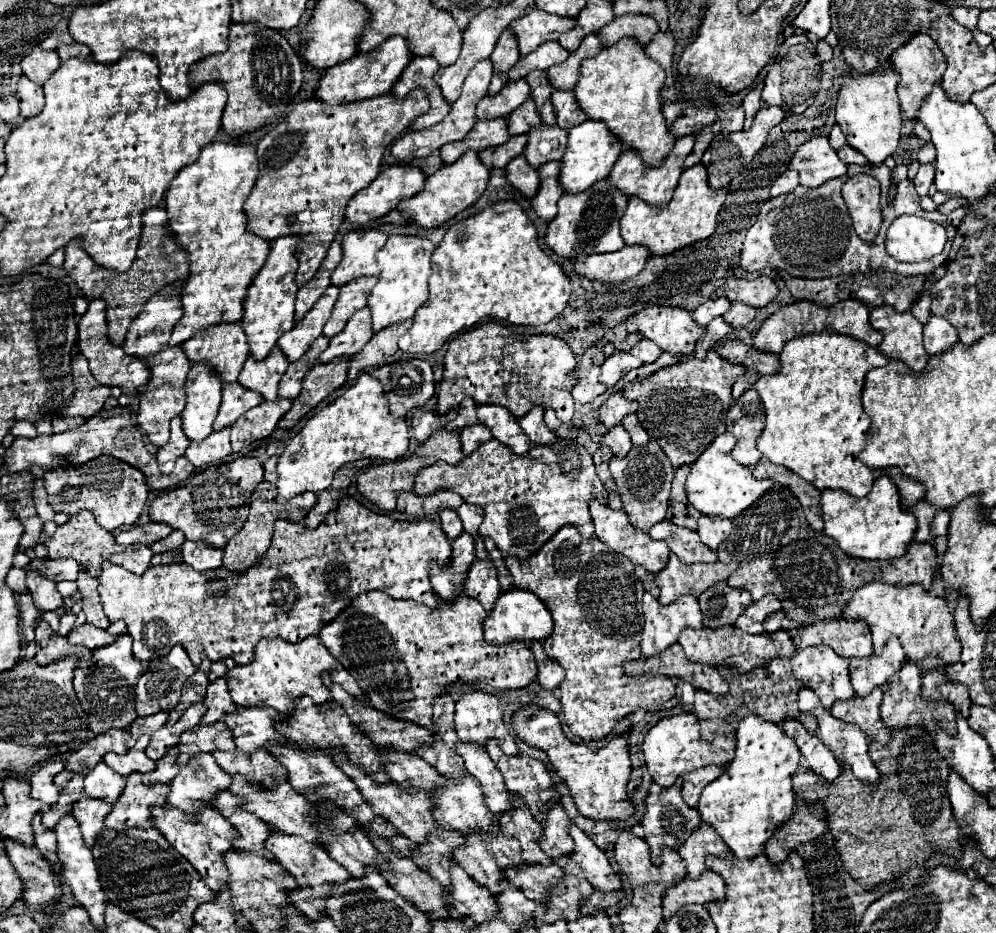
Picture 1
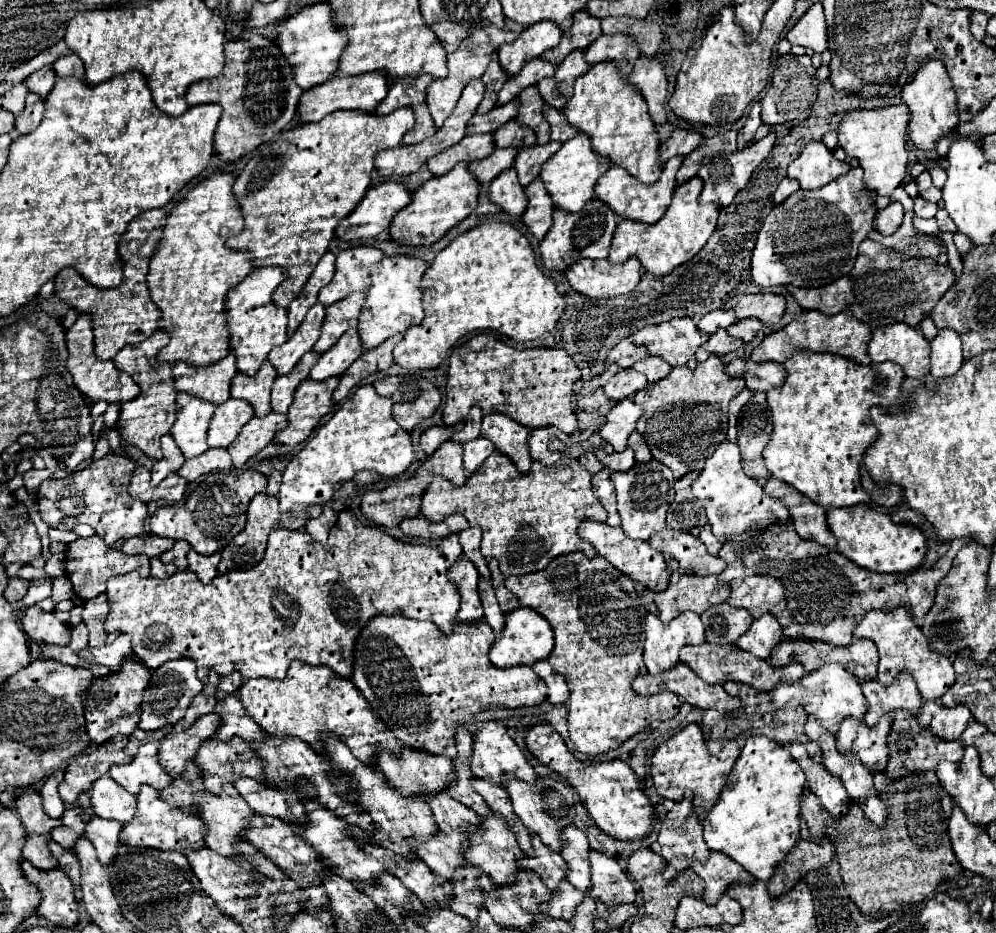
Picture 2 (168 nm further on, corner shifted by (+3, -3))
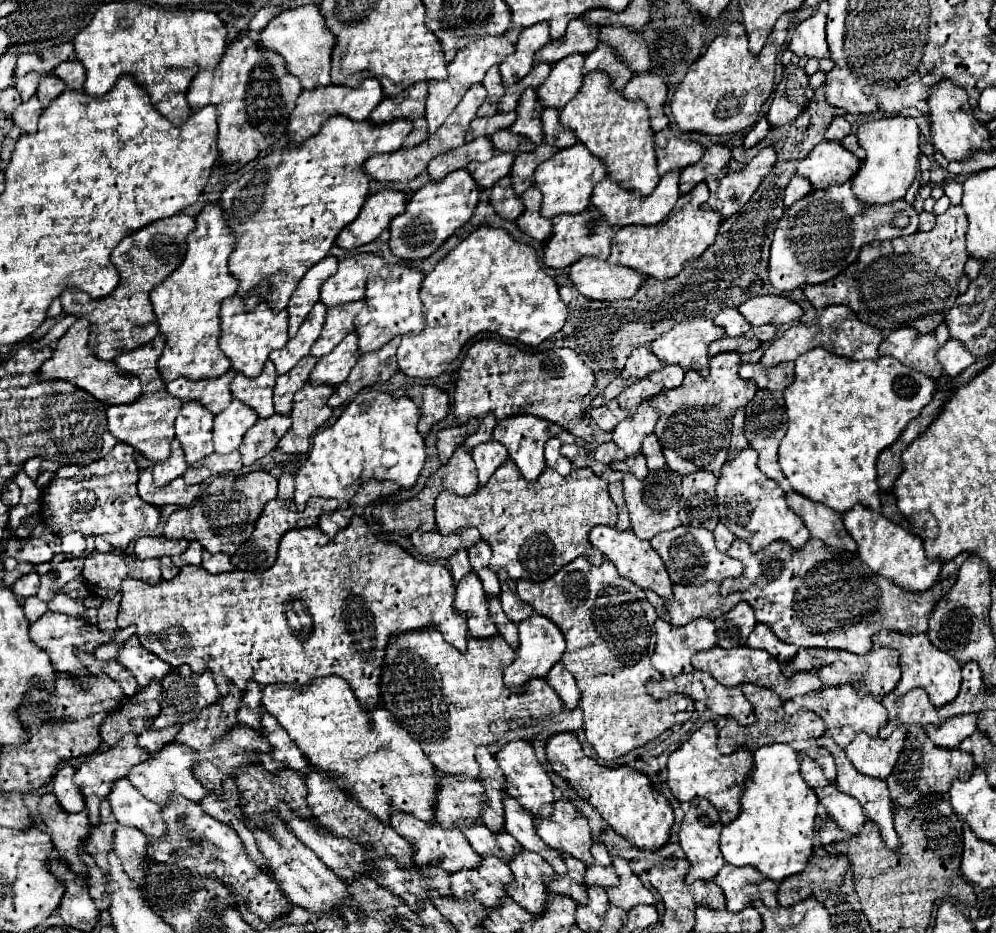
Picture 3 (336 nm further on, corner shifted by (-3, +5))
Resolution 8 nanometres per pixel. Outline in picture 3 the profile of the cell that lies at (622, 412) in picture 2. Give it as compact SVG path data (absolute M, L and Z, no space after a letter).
M640 403L630 419L624 419L612 433L612 441L630 457L642 453L642 441L654 433L658 411L648 403Z

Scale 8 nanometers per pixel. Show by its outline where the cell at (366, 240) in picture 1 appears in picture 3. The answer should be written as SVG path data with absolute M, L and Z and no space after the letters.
M358 253L348 259L342 259L338 273L332 275L322 285L320 301L326 307L332 307L332 305L342 305L342 303L364 299L366 279L374 271L380 271L382 265L384 265L382 257L372 255L372 253Z

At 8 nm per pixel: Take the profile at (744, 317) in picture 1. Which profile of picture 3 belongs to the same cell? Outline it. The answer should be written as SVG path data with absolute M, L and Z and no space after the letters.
M762 325L762 327L752 327L752 331L748 331L744 337L748 339L758 339L758 341L772 341L776 335L776 325Z

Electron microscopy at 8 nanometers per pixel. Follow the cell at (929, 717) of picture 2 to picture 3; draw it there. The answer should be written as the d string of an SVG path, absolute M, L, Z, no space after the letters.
M960 715L946 719L940 727L936 725L926 727L926 735L930 737L930 741L942 749L956 749L962 743L962 739L970 737L974 731L976 731L976 715Z

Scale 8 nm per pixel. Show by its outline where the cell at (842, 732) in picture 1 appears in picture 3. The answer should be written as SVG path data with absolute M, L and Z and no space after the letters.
M830 735L820 737L816 743L818 743L820 747L826 747L826 749L832 753L834 761L836 761L836 767L838 767L836 787L838 787L838 791L856 797L856 799L860 801L862 809L864 809L864 815L866 815L870 821L874 821L874 823L878 825L880 835L882 835L886 847L892 849L892 851L898 851L898 849L900 849L900 841L898 841L898 835L896 835L896 831L894 831L894 807L892 807L892 801L890 801L890 795L888 795L888 785L886 785L882 779L874 779L874 777L866 777L866 775L858 773L858 771L854 769L854 765L848 761L848 757L844 755L844 749L840 749L840 747L834 743L834 739L832 739Z

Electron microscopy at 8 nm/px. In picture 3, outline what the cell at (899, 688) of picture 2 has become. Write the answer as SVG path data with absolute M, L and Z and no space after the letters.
M912 689L904 697L886 695L882 697L882 705L888 709L888 723L880 729L880 739L888 739L890 733L900 725L938 725L942 723L938 717L938 711L930 703L924 689Z

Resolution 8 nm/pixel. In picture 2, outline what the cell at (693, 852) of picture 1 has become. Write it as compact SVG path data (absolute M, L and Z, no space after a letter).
M712 851L706 863L692 863L692 871L706 883L702 895L706 903L716 903L730 883L748 883L754 879L752 875L748 875L748 871L744 871L744 867L740 867L720 851Z

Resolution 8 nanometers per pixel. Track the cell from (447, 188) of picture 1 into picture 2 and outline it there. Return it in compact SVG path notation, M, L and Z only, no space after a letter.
M458 163L452 171L440 177L432 177L418 191L412 193L412 203L398 211L390 225L390 237L398 243L408 245L430 245L436 243L446 231L450 231L456 223L468 217L476 209L480 181L468 173L466 163Z

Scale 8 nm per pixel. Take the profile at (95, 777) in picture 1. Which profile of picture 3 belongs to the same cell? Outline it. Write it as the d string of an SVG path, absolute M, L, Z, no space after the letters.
M128 779L114 783L114 791L110 791L108 801L120 825L136 827L152 839L166 835L166 823L162 823L160 805L142 799L142 795L138 795L138 789L134 789Z

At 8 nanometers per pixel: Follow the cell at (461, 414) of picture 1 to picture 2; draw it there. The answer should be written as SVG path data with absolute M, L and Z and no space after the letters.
M472 407L470 413L468 413L468 417L466 417L466 421L464 421L464 427L458 433L454 433L452 439L460 441L460 443L470 441L470 439L476 439L480 435L480 421L482 421L480 407Z

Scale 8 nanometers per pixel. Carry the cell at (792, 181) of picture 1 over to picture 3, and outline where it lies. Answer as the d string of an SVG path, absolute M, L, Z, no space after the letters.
M798 175L792 177L792 181L788 183L786 193L784 193L784 205L790 207L794 201L802 199L802 195L808 195L808 191L814 191L814 187L812 187L812 183L808 179L798 177Z

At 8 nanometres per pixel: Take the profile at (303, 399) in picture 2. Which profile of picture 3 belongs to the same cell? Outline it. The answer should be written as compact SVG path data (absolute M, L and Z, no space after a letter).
M306 383L296 395L294 395L294 407L292 407L292 427L278 443L282 453L300 455L310 449L312 435L330 419L332 409L326 405L330 395L334 393L328 385L312 385Z

